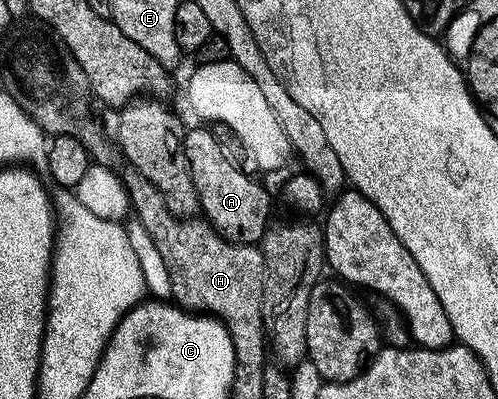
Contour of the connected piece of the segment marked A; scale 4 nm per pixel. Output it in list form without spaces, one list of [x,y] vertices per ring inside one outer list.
[[[199,124],[196,130],[188,129],[183,135],[183,151],[197,188],[202,217],[226,242],[253,246],[263,241],[271,218],[271,194],[259,182],[254,182],[239,166],[227,159],[221,143],[215,139],[214,129]]]

